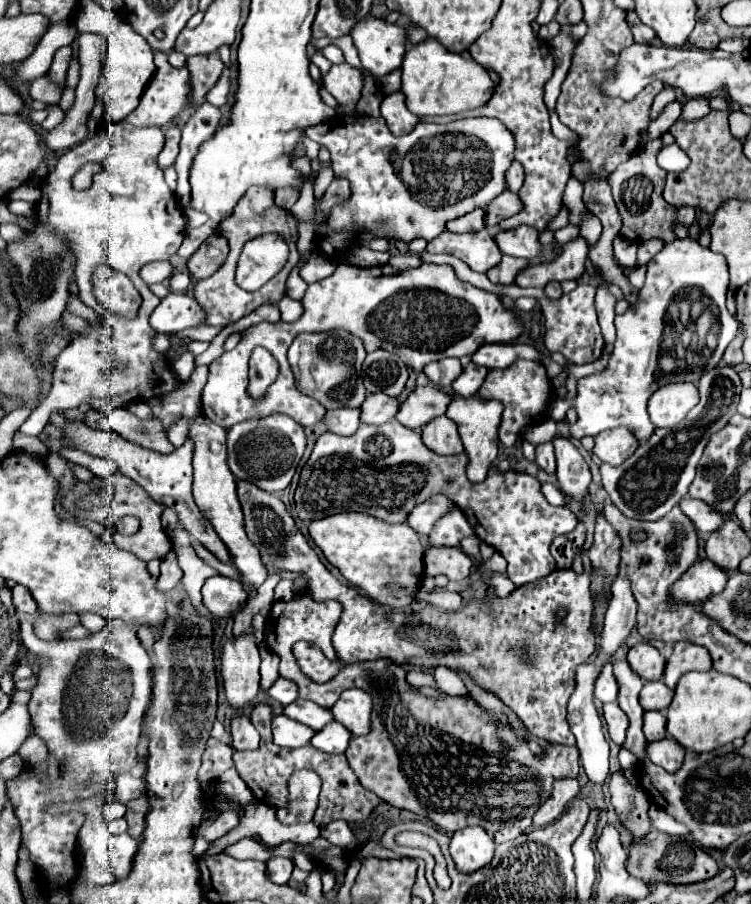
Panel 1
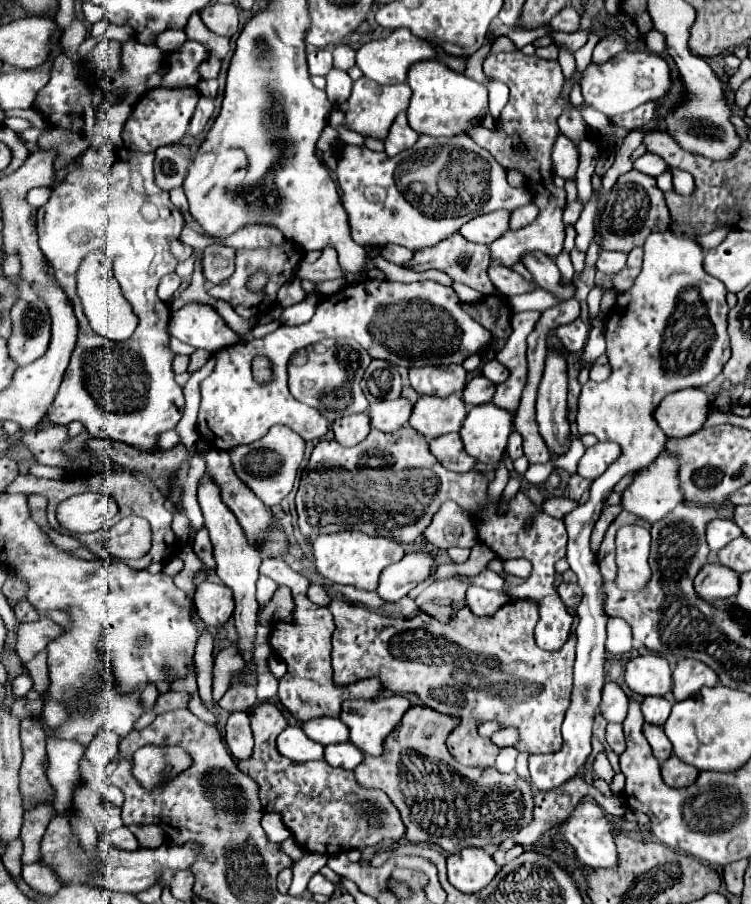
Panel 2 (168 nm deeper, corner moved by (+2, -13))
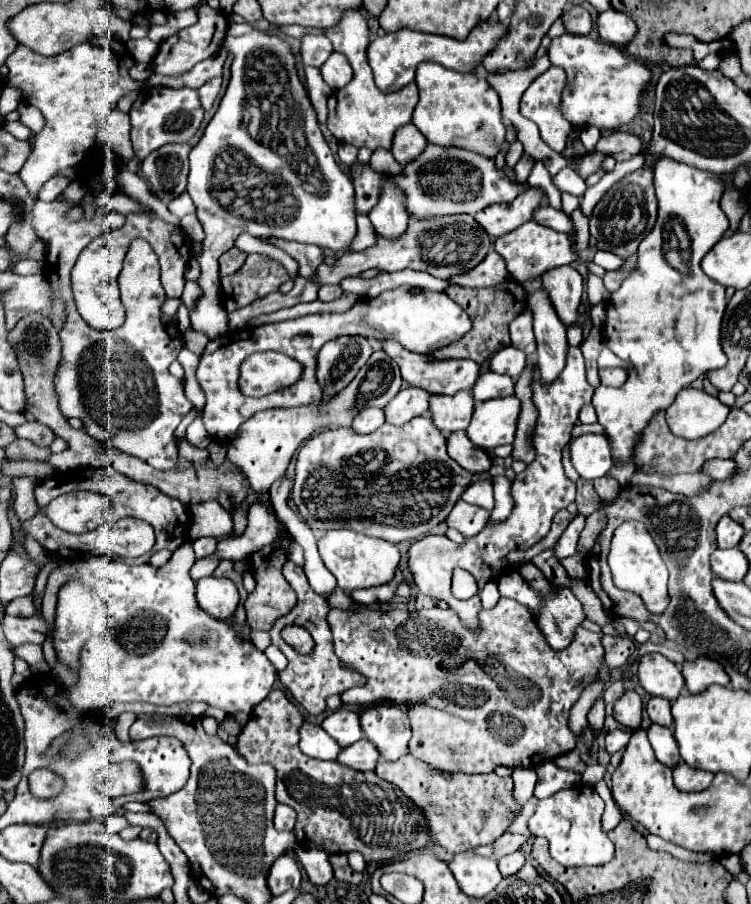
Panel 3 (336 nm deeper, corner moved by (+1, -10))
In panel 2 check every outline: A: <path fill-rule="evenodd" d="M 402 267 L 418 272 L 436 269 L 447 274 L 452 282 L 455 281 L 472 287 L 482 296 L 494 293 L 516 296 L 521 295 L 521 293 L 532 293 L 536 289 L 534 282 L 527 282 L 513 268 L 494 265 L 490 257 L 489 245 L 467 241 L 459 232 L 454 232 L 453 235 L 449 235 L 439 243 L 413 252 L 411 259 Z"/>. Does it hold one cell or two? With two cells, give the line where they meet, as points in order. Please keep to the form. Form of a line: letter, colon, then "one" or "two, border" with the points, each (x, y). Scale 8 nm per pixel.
A: two, border (491, 263), (486, 268), (486, 272), (496, 292)

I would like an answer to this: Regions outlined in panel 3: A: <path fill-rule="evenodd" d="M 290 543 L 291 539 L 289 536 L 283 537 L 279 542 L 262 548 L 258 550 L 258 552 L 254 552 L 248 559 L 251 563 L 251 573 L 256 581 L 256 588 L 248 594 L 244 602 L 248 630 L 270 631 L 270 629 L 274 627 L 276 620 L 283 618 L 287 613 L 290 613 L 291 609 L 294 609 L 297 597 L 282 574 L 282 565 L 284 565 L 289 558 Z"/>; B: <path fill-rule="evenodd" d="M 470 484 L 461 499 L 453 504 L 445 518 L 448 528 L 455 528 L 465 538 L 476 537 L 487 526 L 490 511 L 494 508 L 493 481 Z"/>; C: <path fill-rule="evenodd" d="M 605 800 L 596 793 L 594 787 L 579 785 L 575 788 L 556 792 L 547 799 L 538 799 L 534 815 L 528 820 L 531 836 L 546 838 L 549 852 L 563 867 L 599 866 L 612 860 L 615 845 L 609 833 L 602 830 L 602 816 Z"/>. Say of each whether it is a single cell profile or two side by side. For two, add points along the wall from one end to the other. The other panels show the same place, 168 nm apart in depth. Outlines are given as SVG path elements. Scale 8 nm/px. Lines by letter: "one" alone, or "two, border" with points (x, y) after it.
A: one
B: two, border (460, 499), (481, 506), (489, 511)
C: one

